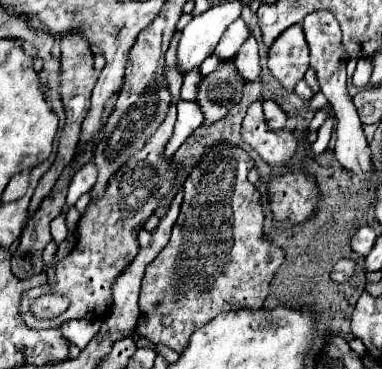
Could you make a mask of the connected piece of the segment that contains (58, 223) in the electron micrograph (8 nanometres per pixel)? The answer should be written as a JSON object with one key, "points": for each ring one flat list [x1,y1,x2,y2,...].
{"points":[[57,215,51,221,51,235,55,243,61,243,67,239,67,227,65,227,65,215]]}

